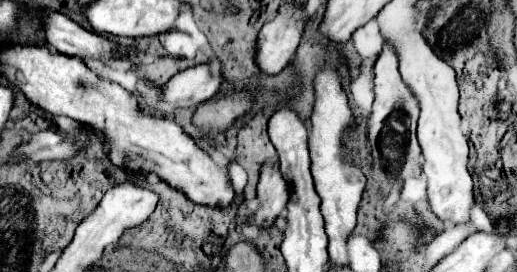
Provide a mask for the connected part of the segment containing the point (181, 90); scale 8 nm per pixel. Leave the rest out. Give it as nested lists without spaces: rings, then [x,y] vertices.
[[[208,63],[194,65],[174,75],[164,89],[164,103],[172,107],[194,107],[212,99],[222,85],[222,75],[214,75]]]

